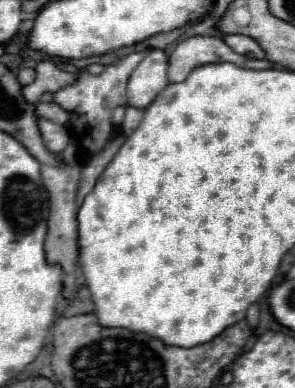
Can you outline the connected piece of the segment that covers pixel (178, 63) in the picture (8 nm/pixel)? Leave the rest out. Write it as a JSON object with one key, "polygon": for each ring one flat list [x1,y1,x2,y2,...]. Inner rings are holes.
{"polygon":[[192,36,186,38,176,46,176,50,170,54,168,60,168,80,170,82,182,82,188,78,188,74,204,64,212,62,232,62,242,68,252,70,268,70,272,68,272,62,268,60,254,60,242,54,236,54,222,38,216,36]]}

